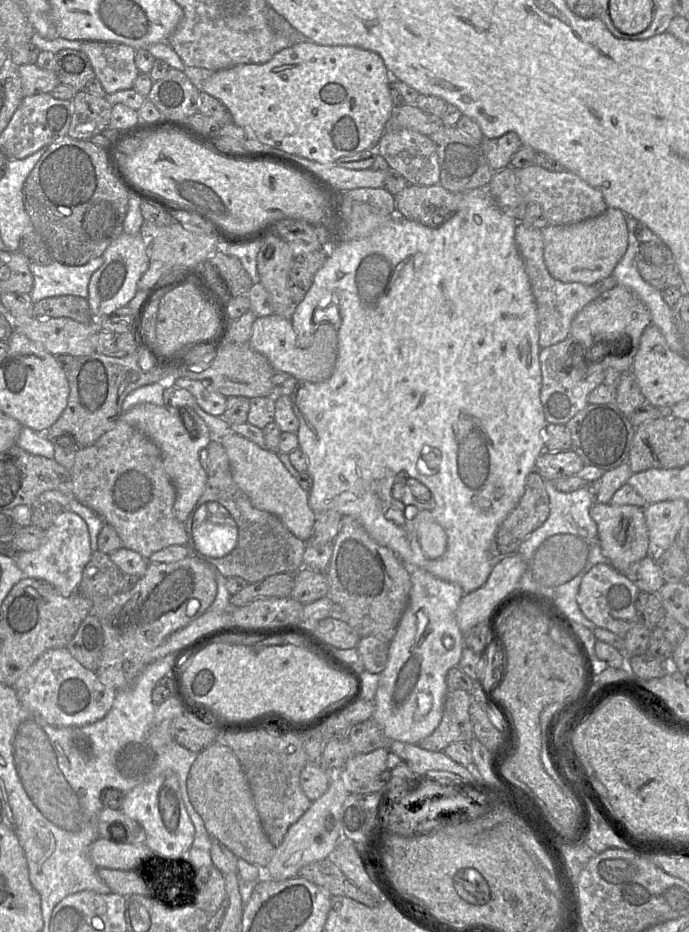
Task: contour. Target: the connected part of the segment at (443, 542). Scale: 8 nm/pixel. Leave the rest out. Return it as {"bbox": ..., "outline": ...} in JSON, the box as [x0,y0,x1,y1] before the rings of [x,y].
{"bbox":[414,510,447,559],"outline":[[[420,510],[414,517],[414,526],[423,553],[430,559],[441,557],[447,548],[447,535],[431,511]]]}

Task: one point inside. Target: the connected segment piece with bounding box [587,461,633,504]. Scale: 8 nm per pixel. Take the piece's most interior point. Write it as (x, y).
(601, 491)

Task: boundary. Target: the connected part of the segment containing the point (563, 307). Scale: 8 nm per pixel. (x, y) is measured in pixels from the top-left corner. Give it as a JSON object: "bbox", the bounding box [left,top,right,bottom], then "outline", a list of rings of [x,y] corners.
{"bbox":[515,222,600,348],"outline":[[[518,222],[515,242],[523,259],[537,304],[539,346],[540,348],[547,348],[570,336],[573,319],[586,305],[597,299],[600,293],[594,285],[585,285],[578,282],[565,283],[551,276],[544,260],[542,230]]]}

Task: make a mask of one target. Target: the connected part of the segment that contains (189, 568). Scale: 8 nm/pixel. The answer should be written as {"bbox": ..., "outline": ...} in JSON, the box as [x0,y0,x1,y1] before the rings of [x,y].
{"bbox":[89,557,217,691],"outline":[[[189,557],[171,563],[149,563],[146,572],[142,575],[137,584],[130,591],[119,592],[103,601],[93,601],[92,608],[89,614],[94,614],[100,621],[103,631],[103,647],[102,655],[98,668],[95,673],[102,684],[111,687],[116,691],[127,689],[133,685],[137,677],[141,674],[144,668],[150,664],[151,652],[158,647],[169,635],[173,632],[185,627],[193,620],[201,616],[213,603],[217,594],[217,582],[215,579],[215,570],[217,568],[209,562],[206,562],[198,557]]]}

